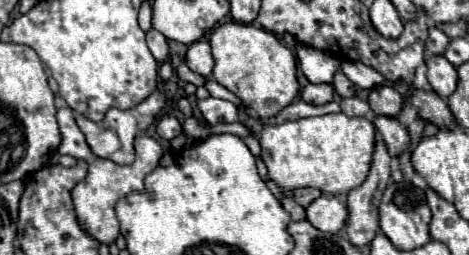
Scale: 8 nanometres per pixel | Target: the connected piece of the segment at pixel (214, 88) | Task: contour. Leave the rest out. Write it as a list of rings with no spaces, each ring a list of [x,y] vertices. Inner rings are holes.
[[[206,78],[204,88],[206,88],[206,90],[210,92],[210,96],[214,96],[214,98],[222,98],[222,100],[228,100],[228,102],[232,102],[232,104],[236,104],[236,106],[242,106],[242,102],[240,102],[232,92],[228,92],[224,86],[220,86],[220,84],[214,82],[212,78]]]

